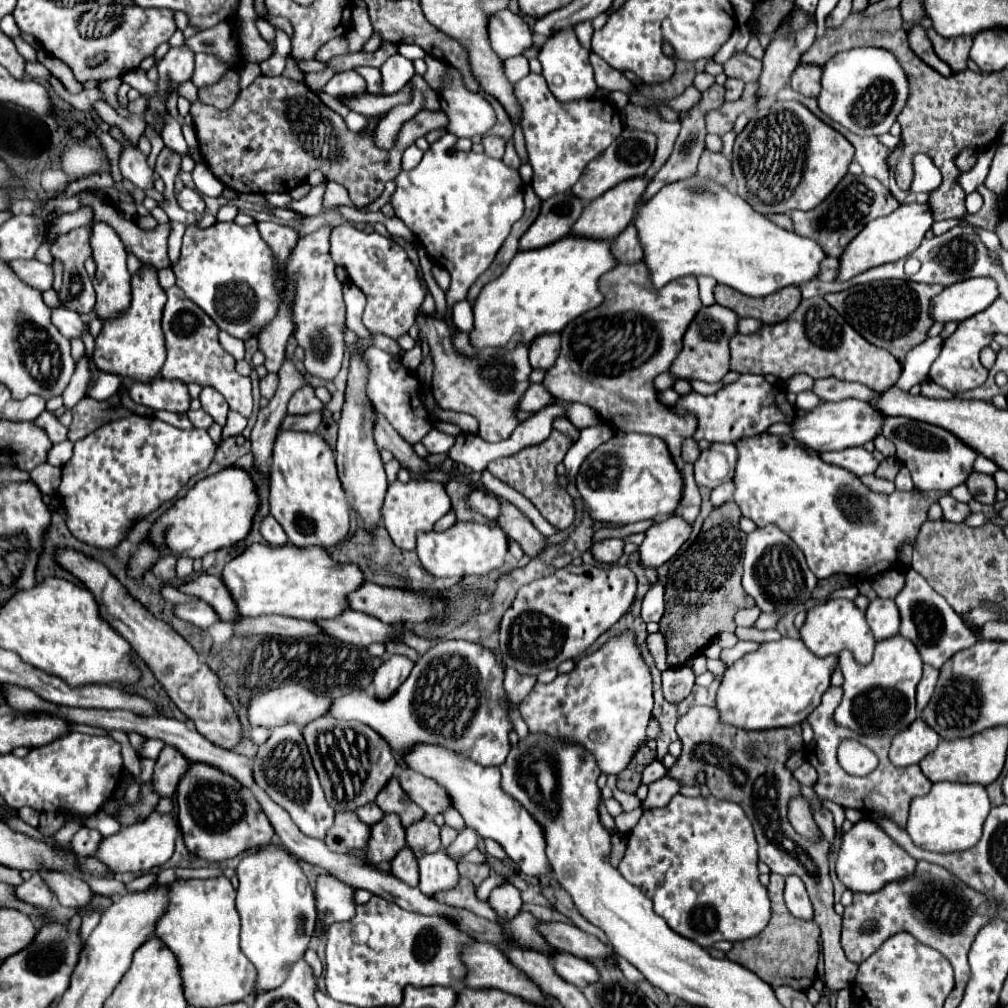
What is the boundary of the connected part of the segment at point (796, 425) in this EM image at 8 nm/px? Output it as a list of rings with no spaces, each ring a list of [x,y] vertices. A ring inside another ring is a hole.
[[[845,398],[839,402],[825,402],[813,408],[805,418],[795,418],[793,424],[793,438],[803,442],[805,446],[825,452],[825,450],[845,450],[851,446],[863,446],[865,442],[875,440],[883,430],[885,416],[867,400]]]

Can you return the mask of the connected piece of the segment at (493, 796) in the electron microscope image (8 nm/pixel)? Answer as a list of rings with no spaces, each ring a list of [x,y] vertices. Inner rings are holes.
[[[421,744],[407,754],[407,764],[425,774],[427,778],[435,778],[441,786],[447,788],[453,806],[461,812],[467,826],[473,826],[481,838],[493,838],[503,846],[507,856],[521,868],[527,876],[547,876],[551,874],[551,864],[545,854],[547,840],[543,826],[509,794],[505,794],[499,786],[501,772],[499,768],[479,766],[451,750],[443,750],[441,746]]]

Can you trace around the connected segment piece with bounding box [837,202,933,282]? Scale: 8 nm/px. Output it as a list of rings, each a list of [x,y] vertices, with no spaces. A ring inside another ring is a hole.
[[[901,204],[895,212],[881,216],[877,220],[871,220],[843,250],[843,254],[839,256],[839,274],[837,280],[845,282],[851,280],[853,276],[879,266],[879,264],[887,264],[887,262],[897,262],[905,256],[909,256],[925,238],[925,232],[931,228],[933,218],[929,212],[927,204]]]

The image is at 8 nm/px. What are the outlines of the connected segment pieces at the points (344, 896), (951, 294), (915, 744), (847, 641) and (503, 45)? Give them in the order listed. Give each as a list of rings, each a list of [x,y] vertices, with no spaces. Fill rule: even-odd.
[[[323,872],[317,876],[315,902],[317,902],[319,920],[323,920],[323,924],[351,920],[355,916],[353,898],[355,898],[355,888],[341,882],[333,874]]]
[[[969,278],[947,286],[931,300],[931,318],[935,322],[963,322],[991,306],[999,296],[997,286],[989,278]]]
[[[917,718],[907,730],[899,732],[893,738],[889,760],[895,766],[911,766],[919,764],[927,754],[931,754],[939,744],[939,736],[921,720]]]
[[[845,598],[825,600],[823,604],[811,608],[801,628],[801,640],[815,656],[839,656],[843,650],[849,650],[859,664],[869,664],[875,648],[875,638],[865,620],[865,614],[855,606],[855,602]]]
[[[499,10],[497,14],[491,14],[487,20],[487,32],[491,48],[501,60],[519,56],[533,44],[529,26],[519,14],[513,14],[511,10]]]

